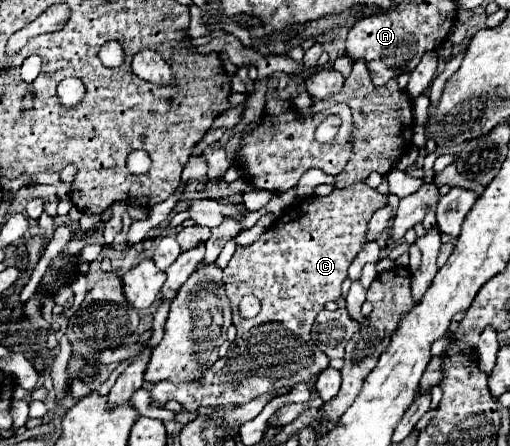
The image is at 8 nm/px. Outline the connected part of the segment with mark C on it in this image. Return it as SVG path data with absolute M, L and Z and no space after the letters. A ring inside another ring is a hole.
M353 183L345 189L333 189L329 195L311 195L299 205L283 213L255 243L247 247L237 247L229 265L223 269L225 291L233 309L233 325L237 327L237 337L231 343L227 357L217 359L201 377L191 383L157 381L151 389L151 399L157 407L167 401L181 403L187 411L197 411L199 407L219 407L229 403L247 403L259 395L279 393L281 389L295 389L299 383L311 383L321 371L327 369L329 357L319 347L311 345L311 325L317 313L327 301L337 301L341 297L341 285L347 279L347 267L357 257L363 247L369 217L387 205L387 197L377 193L377 189L367 183ZM247 295L255 295L261 301L261 311L253 319L243 319L239 315L239 301Z

